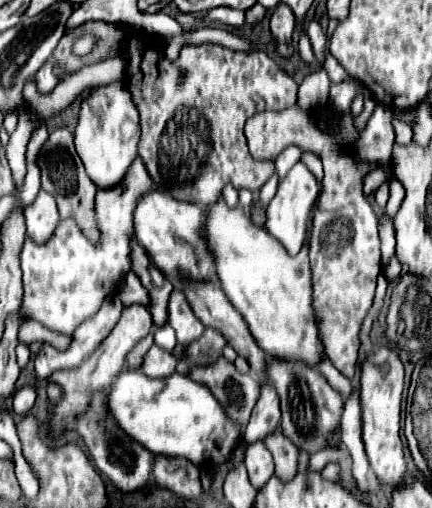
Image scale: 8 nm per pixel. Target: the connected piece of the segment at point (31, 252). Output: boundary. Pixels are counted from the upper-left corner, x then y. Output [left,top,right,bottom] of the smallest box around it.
[21,156,151,336]

